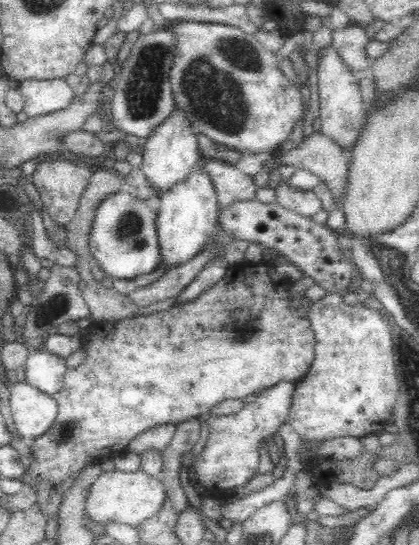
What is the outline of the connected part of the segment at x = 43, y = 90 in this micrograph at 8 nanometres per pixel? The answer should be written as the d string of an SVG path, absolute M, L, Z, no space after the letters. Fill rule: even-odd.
M64 78L20 81L17 90L24 97L23 111L29 118L62 110L75 98L73 89Z

